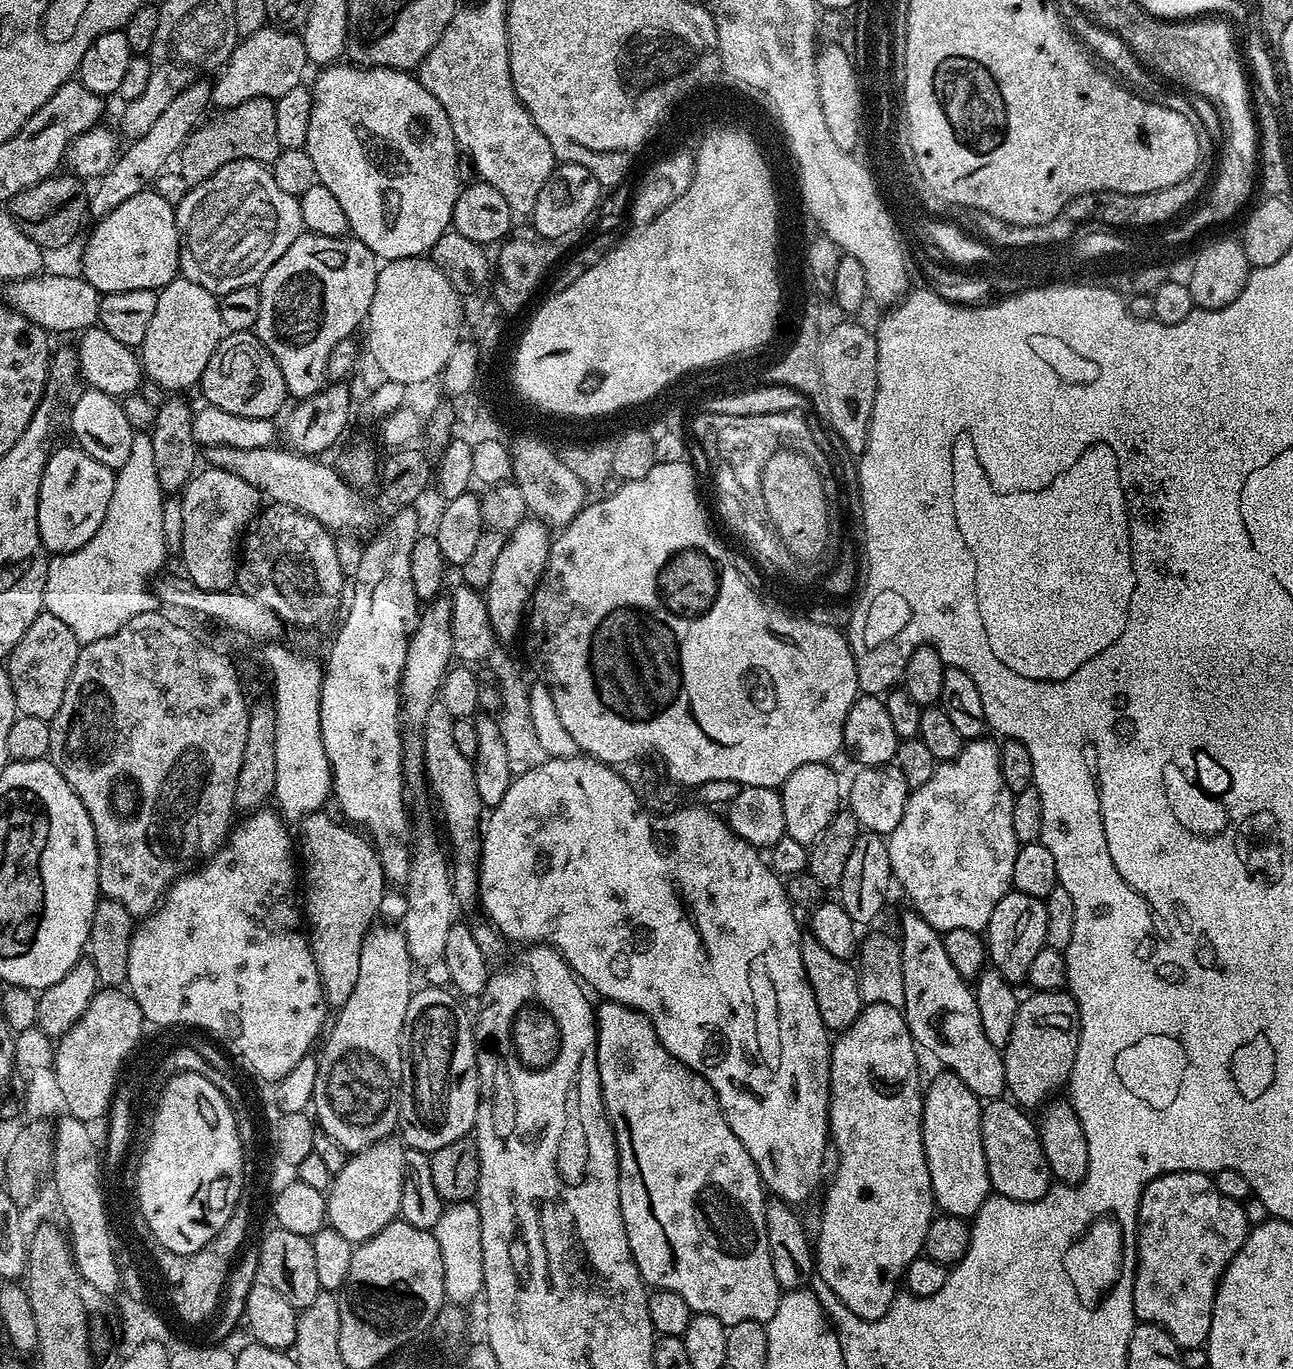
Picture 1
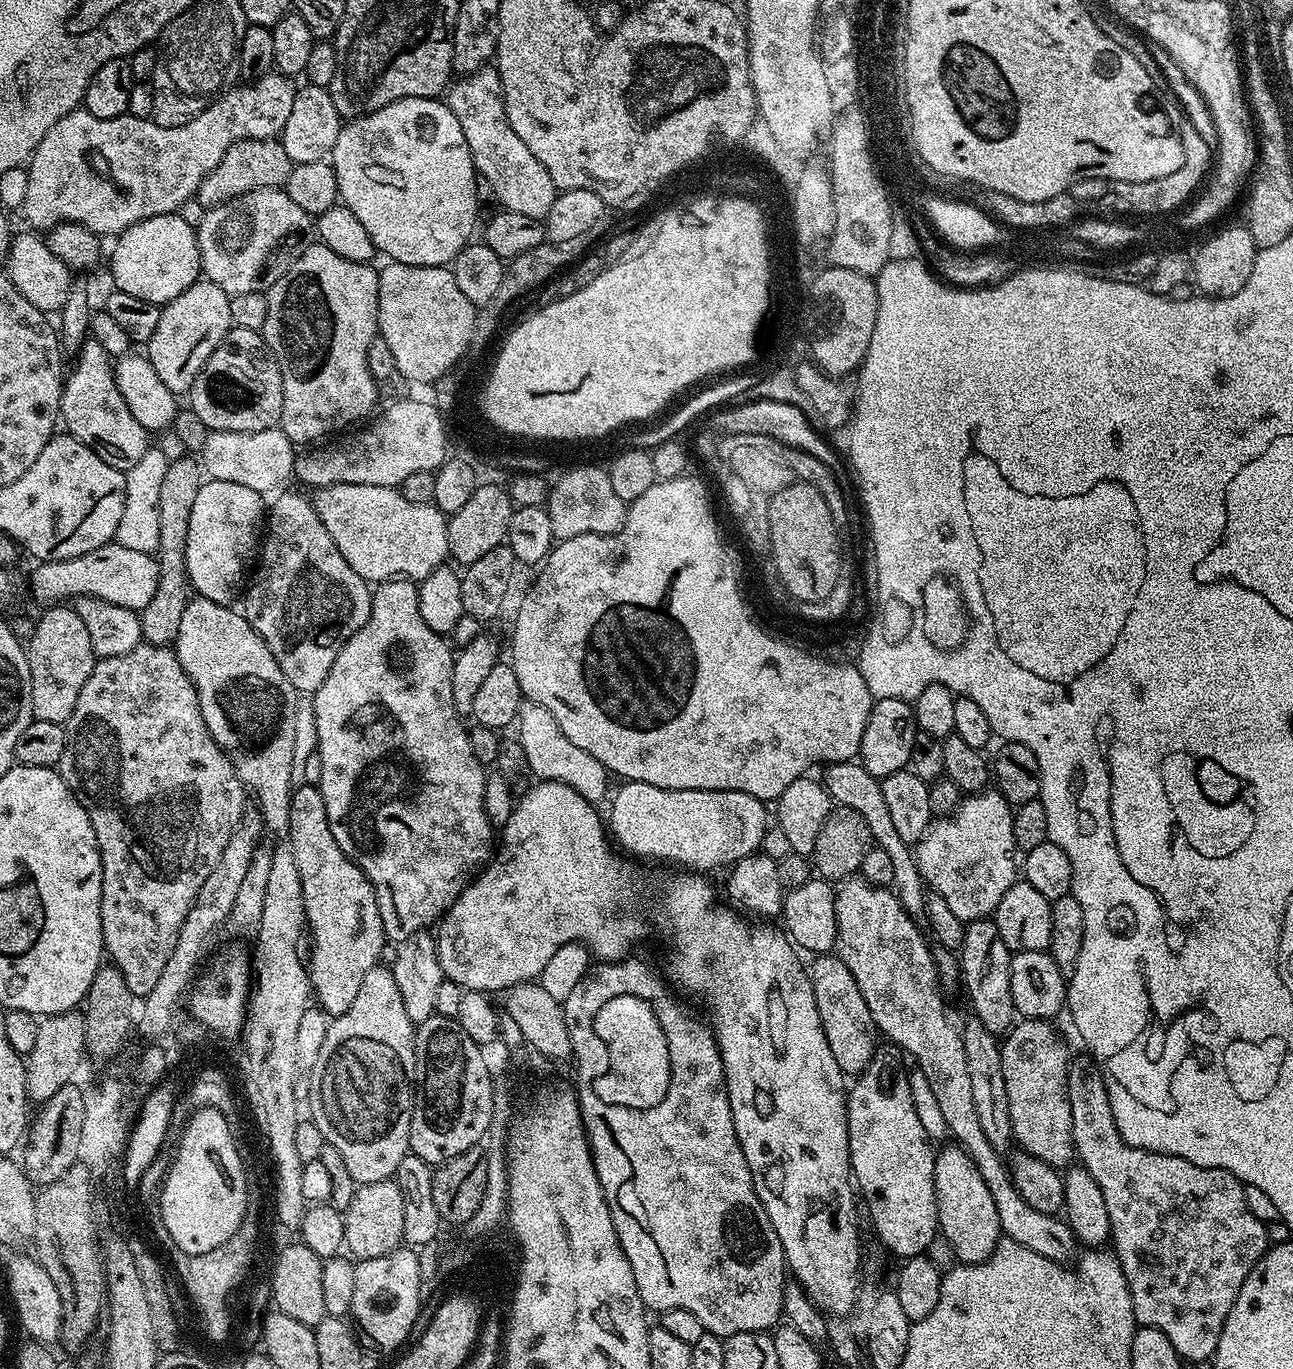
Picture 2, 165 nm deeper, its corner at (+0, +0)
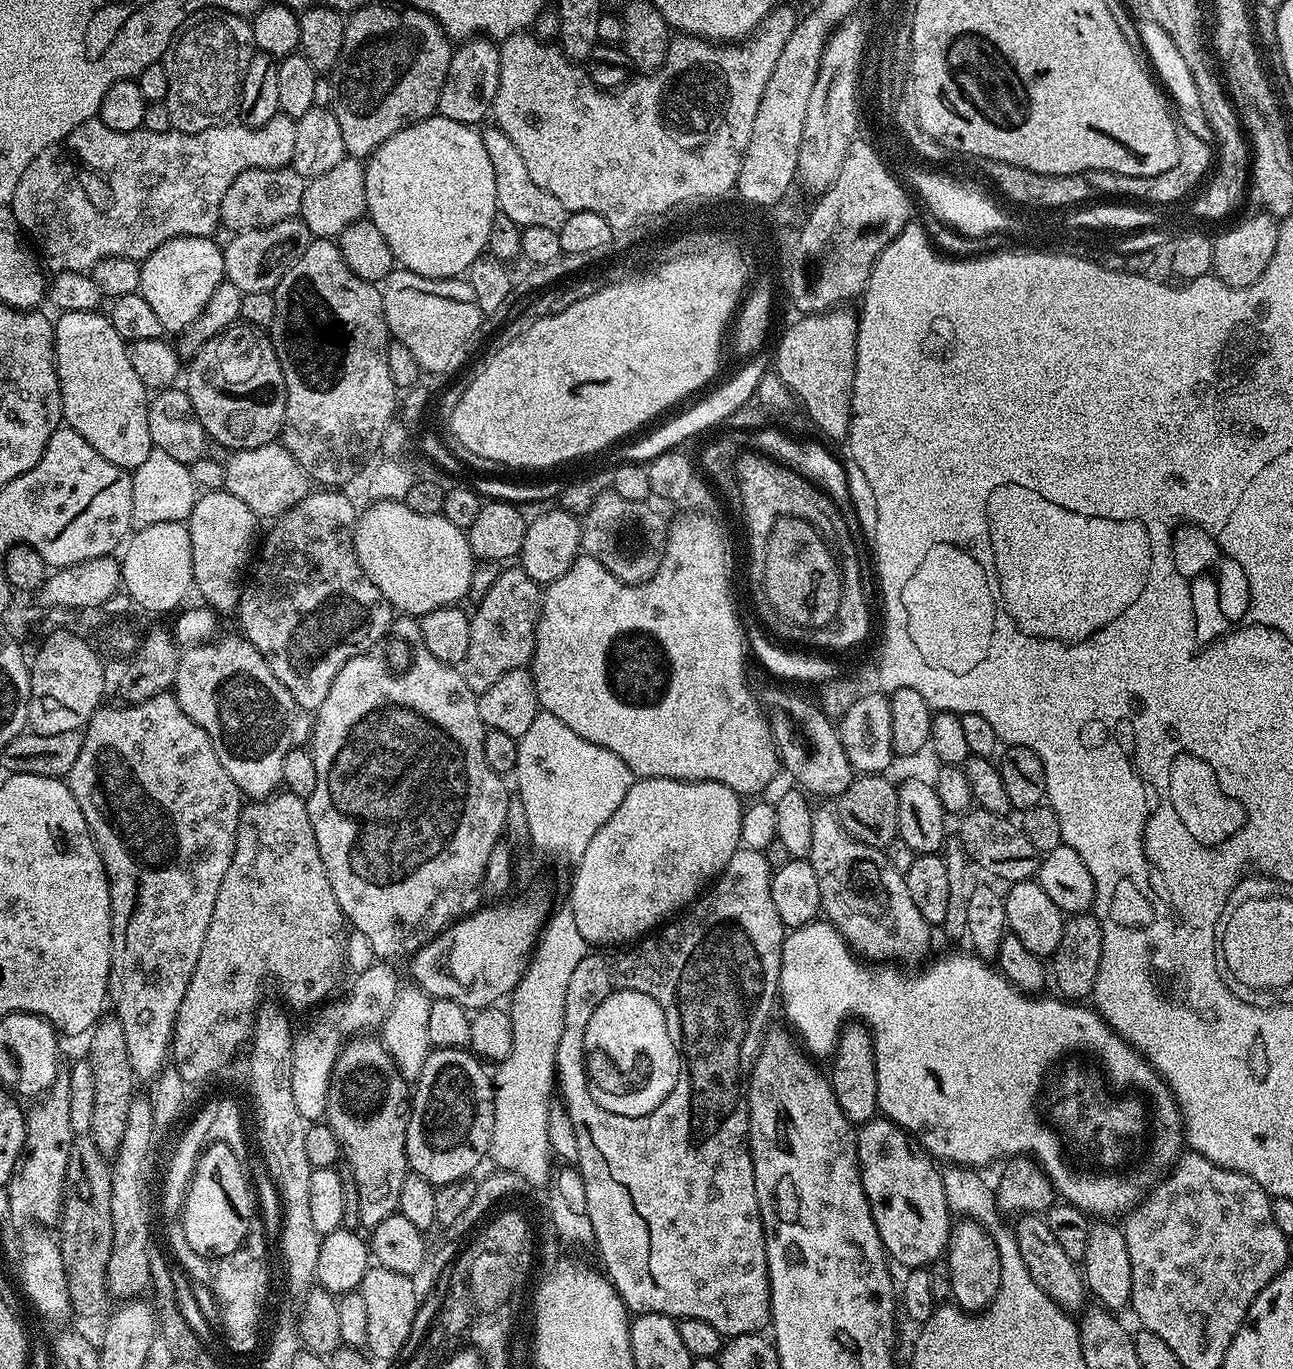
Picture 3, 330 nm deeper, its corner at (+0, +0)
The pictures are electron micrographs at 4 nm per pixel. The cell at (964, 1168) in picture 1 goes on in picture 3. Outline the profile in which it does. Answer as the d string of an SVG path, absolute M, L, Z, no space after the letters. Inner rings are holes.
M969 1218L955 1225L951 1236L948 1237L946 1261L948 1260L948 1284L952 1287L952 1296L955 1307L965 1312L983 1312L991 1304L992 1299L1000 1289L1002 1278L1002 1262L998 1254L996 1237L988 1232L983 1223Z

